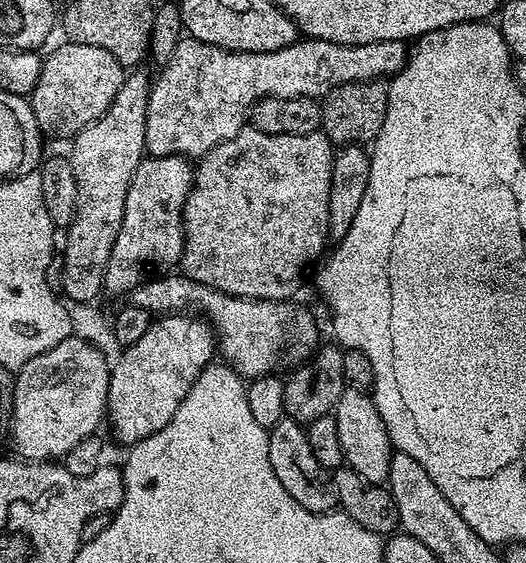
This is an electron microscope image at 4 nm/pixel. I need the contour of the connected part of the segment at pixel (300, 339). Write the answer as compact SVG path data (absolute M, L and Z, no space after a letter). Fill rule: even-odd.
M171 274L152 275L136 286L129 293L130 303L152 314L198 314L205 318L213 329L218 355L244 378L270 376L286 360L306 361L320 343L314 318L305 309L294 308L294 303L234 296L182 274L167 275Z

